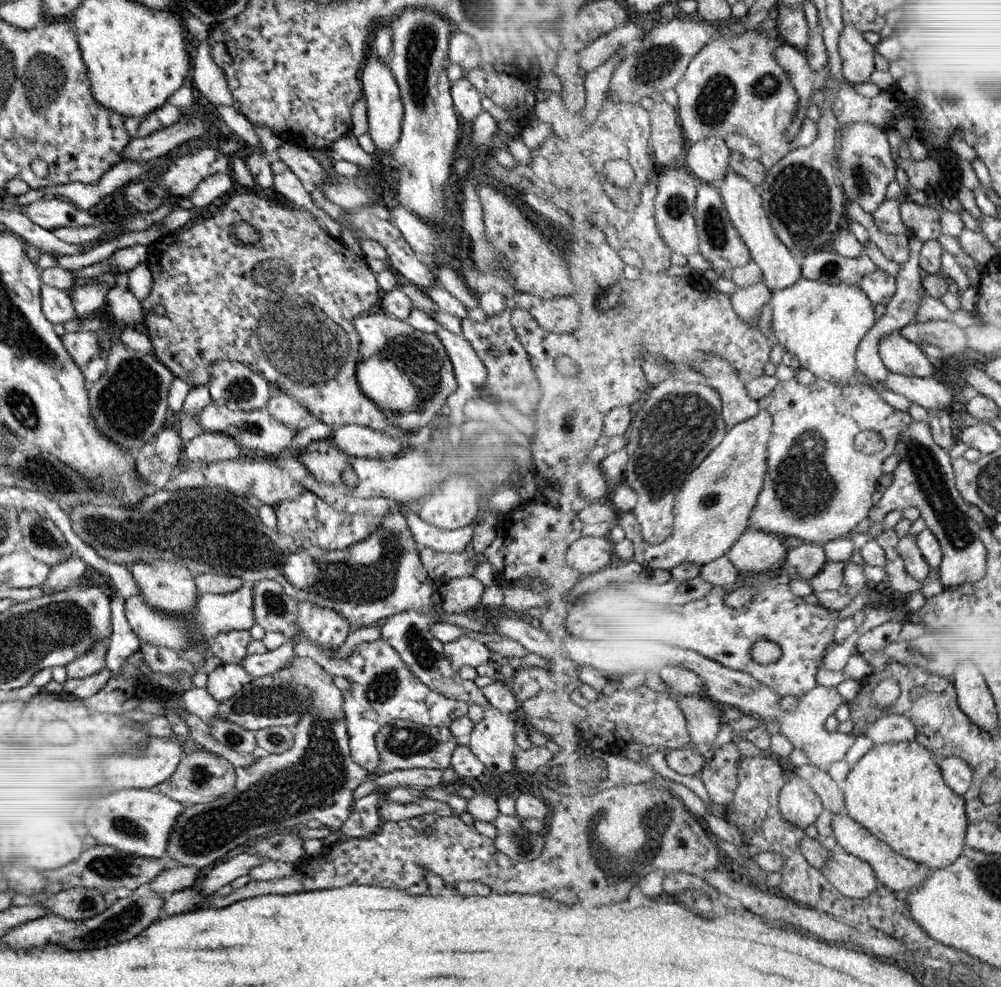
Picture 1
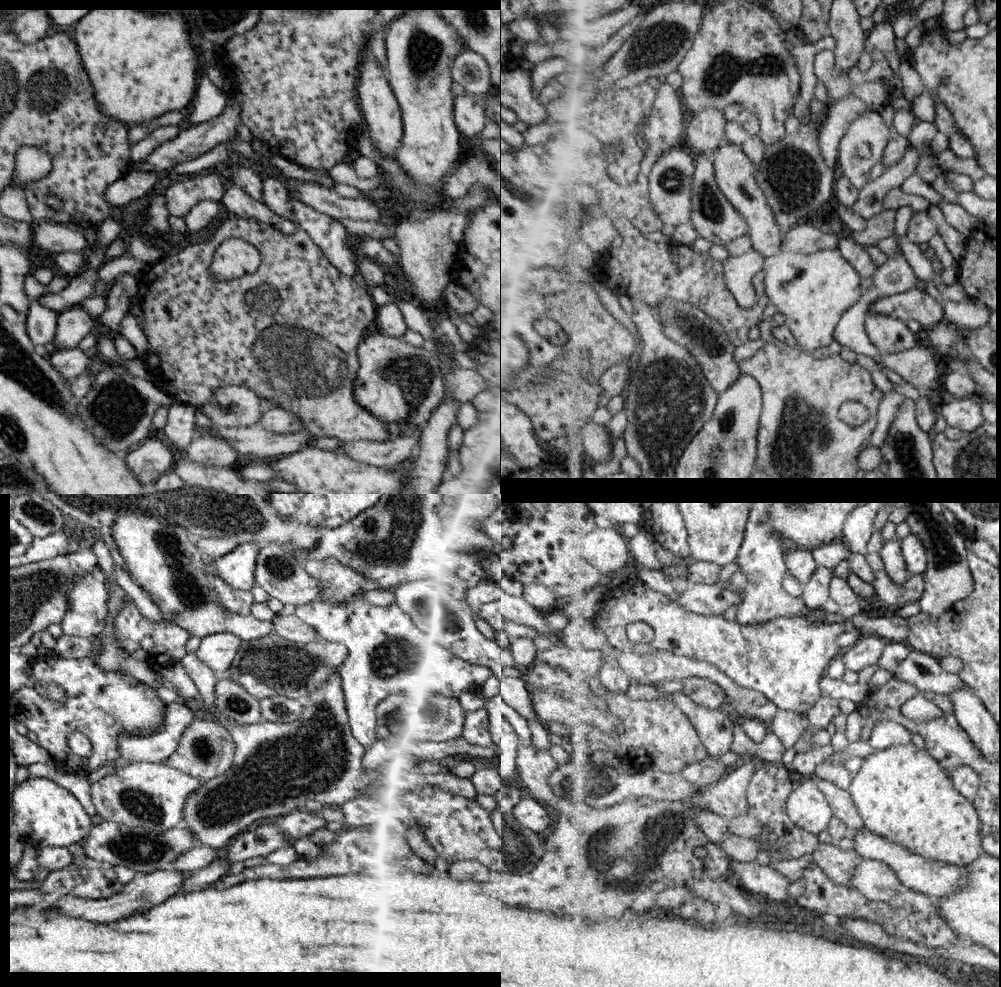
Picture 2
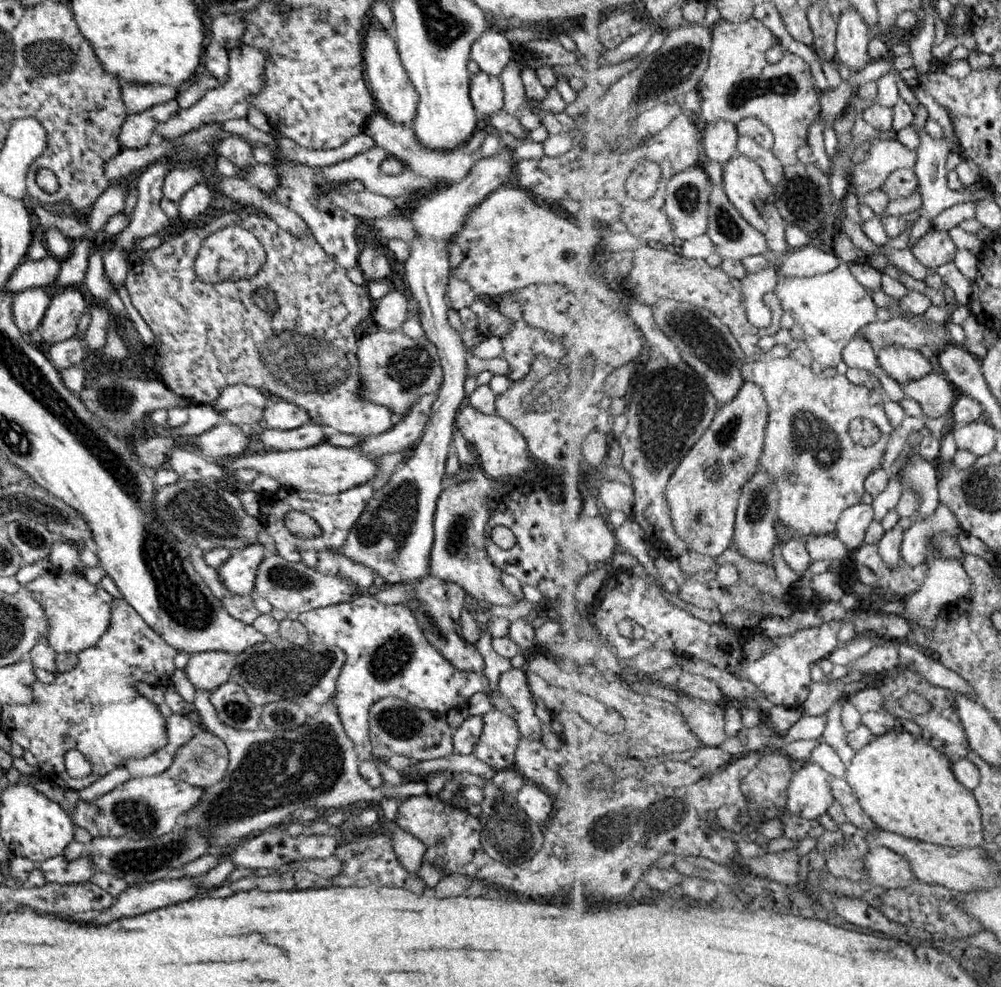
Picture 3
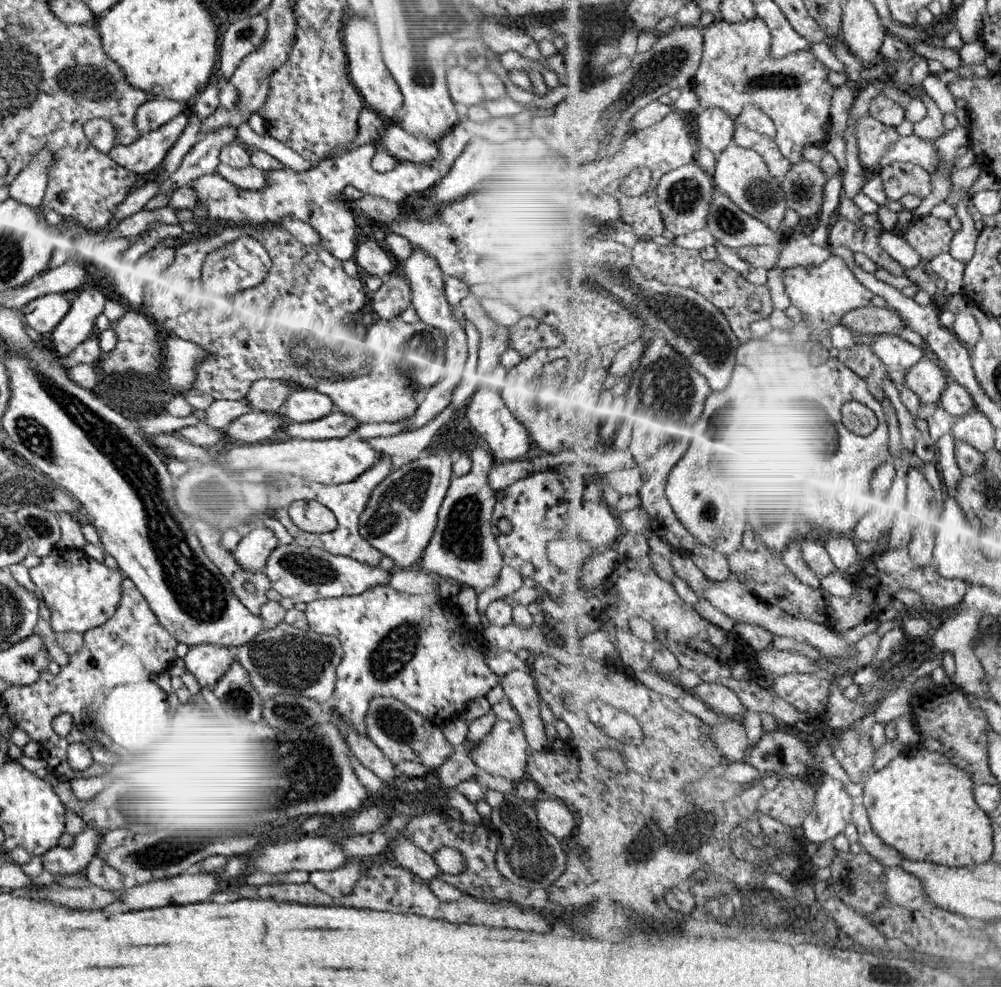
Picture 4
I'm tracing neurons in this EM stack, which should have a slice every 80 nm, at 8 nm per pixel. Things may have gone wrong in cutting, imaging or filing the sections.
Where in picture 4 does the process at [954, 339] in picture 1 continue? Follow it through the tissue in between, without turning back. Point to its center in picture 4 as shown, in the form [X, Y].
[870, 320]

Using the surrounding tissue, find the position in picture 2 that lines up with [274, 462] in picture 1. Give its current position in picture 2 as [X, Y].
[262, 470]

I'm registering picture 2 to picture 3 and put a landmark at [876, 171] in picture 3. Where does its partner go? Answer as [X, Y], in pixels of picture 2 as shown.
[868, 146]

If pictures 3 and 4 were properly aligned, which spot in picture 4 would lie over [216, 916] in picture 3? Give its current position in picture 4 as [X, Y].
[216, 922]

